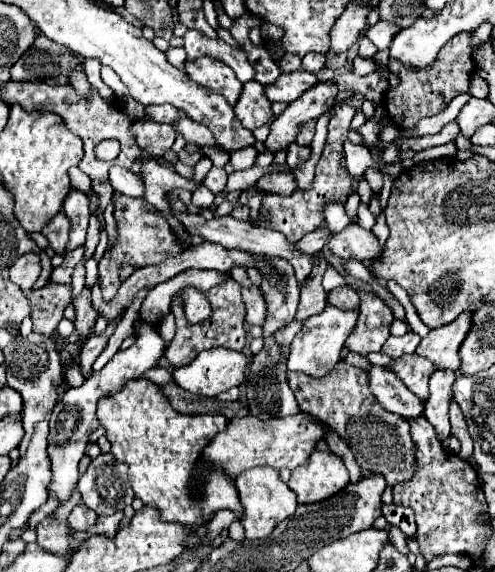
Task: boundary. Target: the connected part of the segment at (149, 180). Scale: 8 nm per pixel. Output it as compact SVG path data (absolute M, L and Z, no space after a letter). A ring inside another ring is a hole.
M203 156L195 164L195 176L191 180L185 180L174 171L161 168L164 166L156 160L156 158L150 158L143 161L140 177L145 183L144 199L161 211L176 235L184 234L186 233L185 227L170 213L170 203L164 201L164 195L173 188L185 188L191 192L197 190L199 184L207 176L207 170L211 170L213 162L207 156Z

